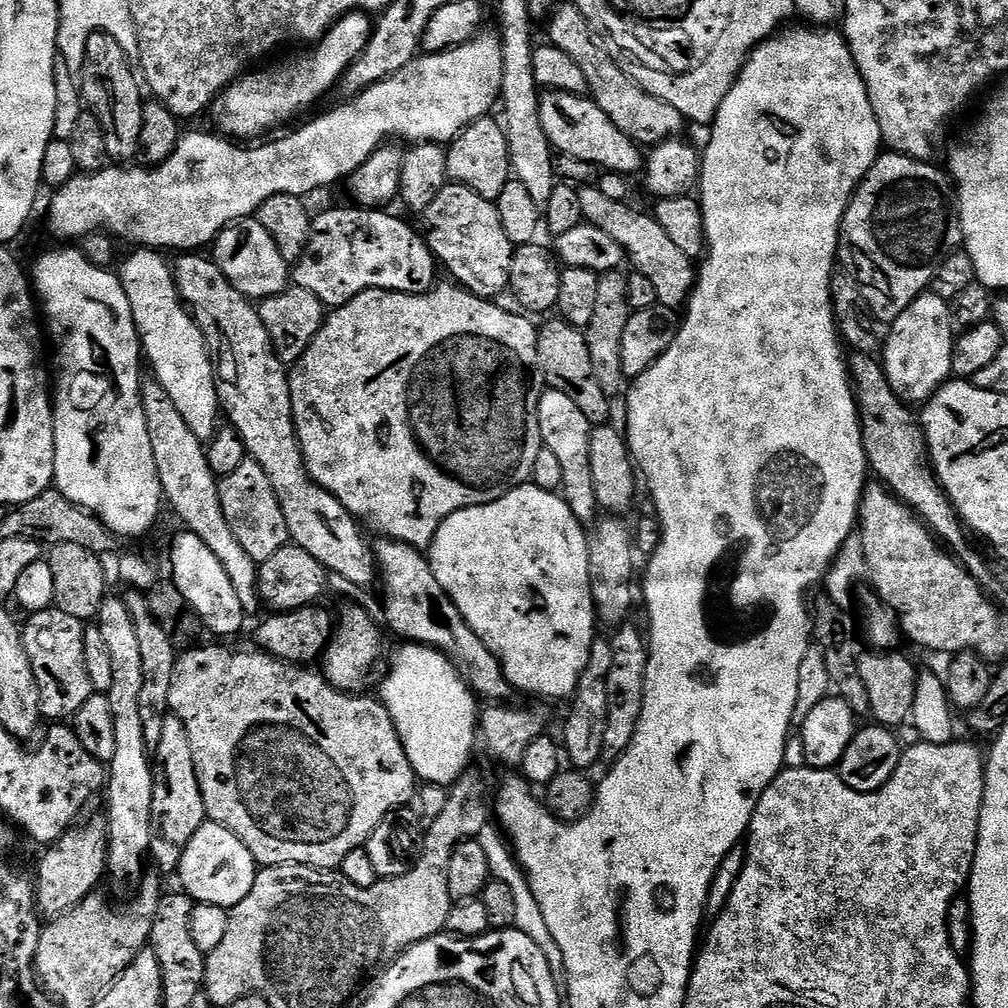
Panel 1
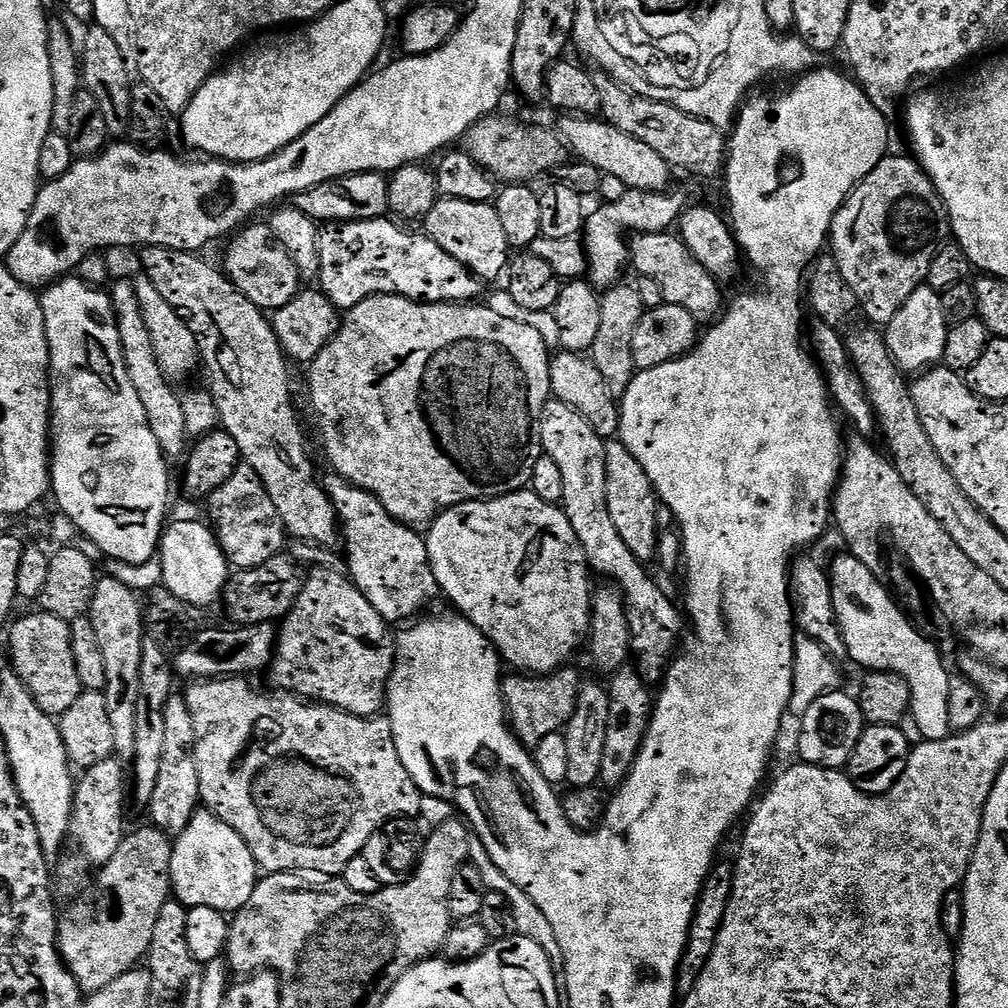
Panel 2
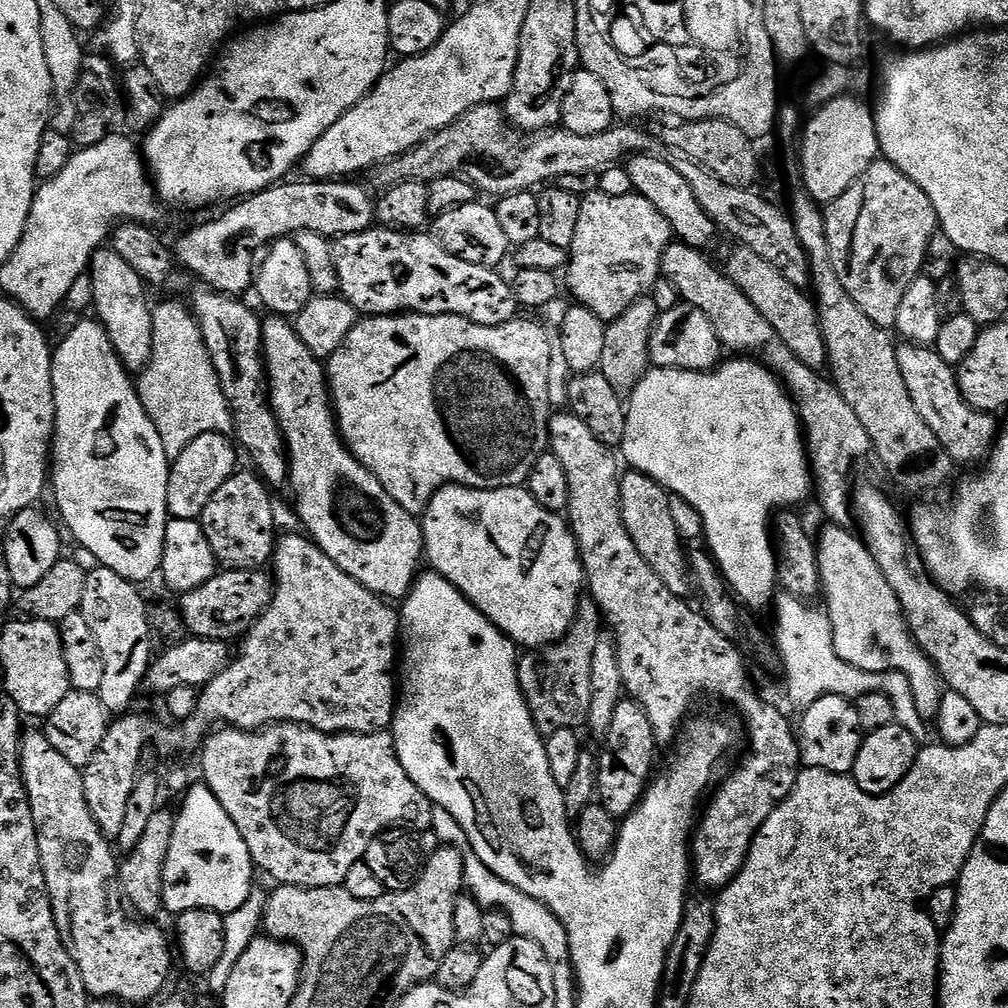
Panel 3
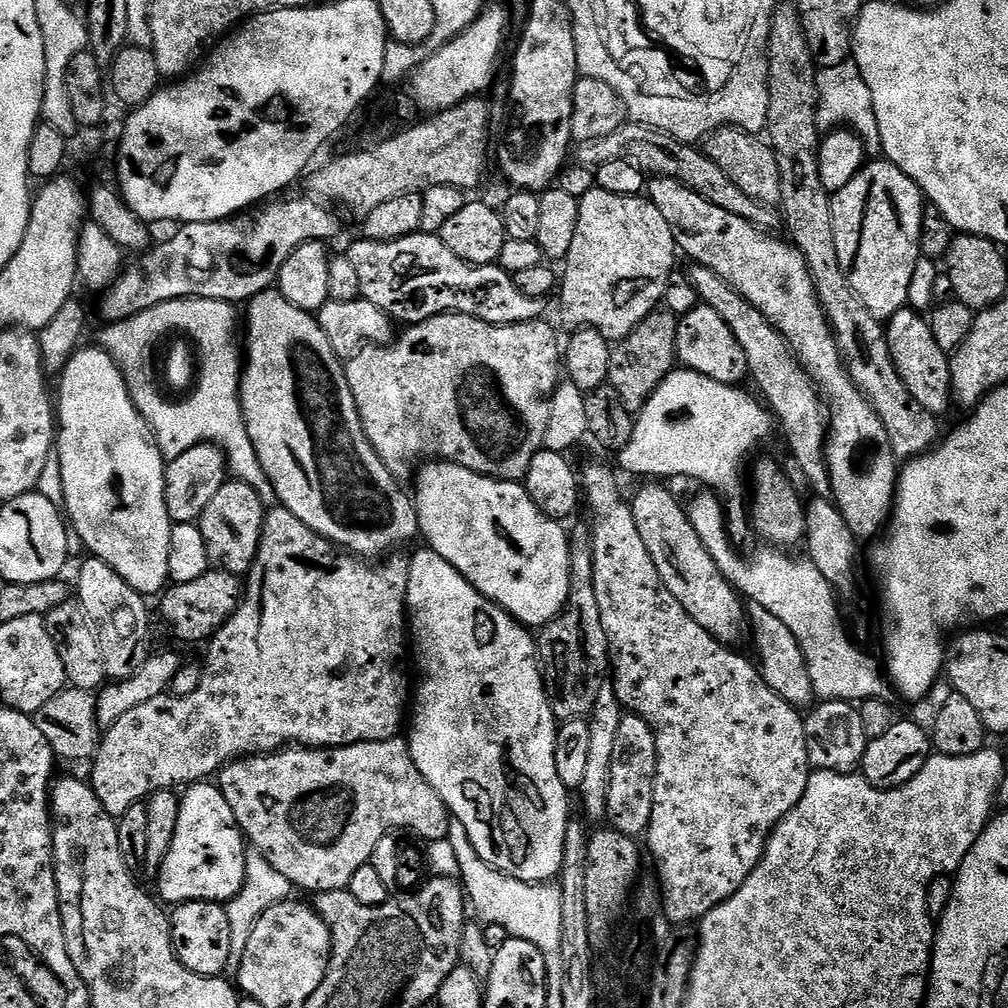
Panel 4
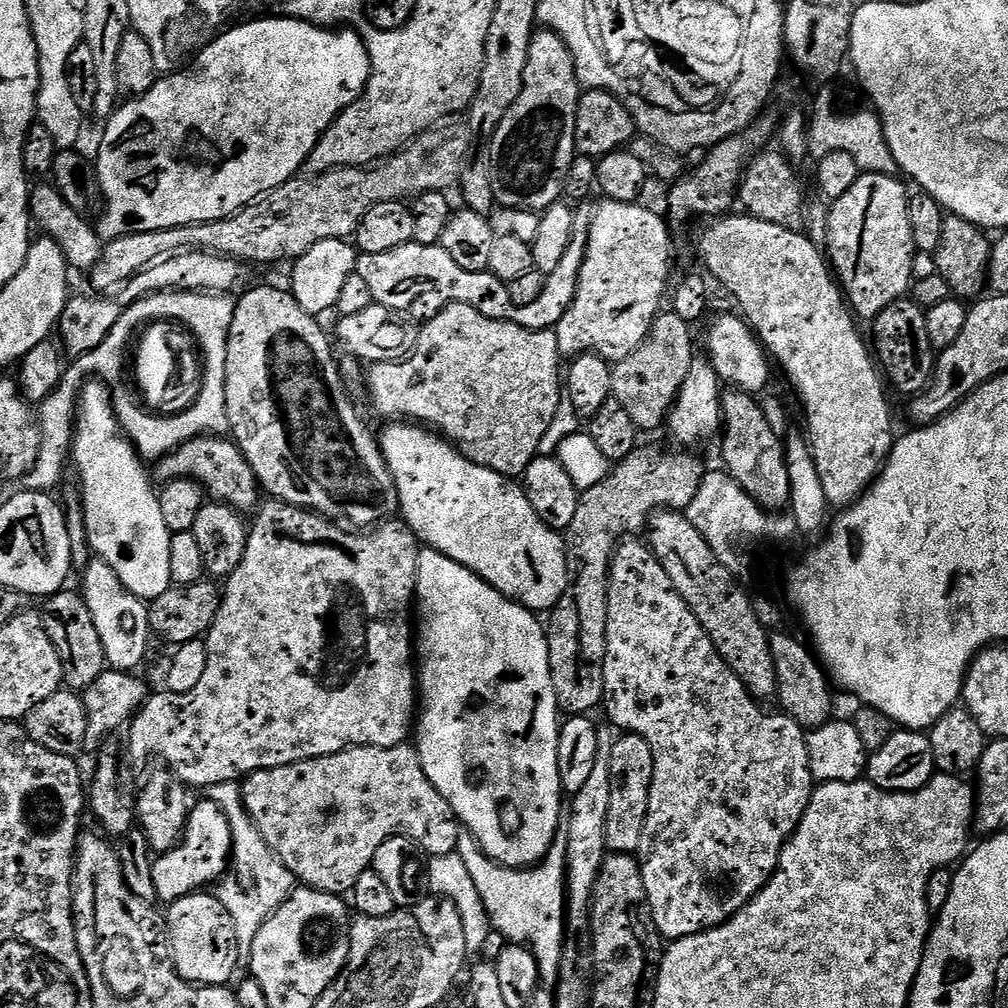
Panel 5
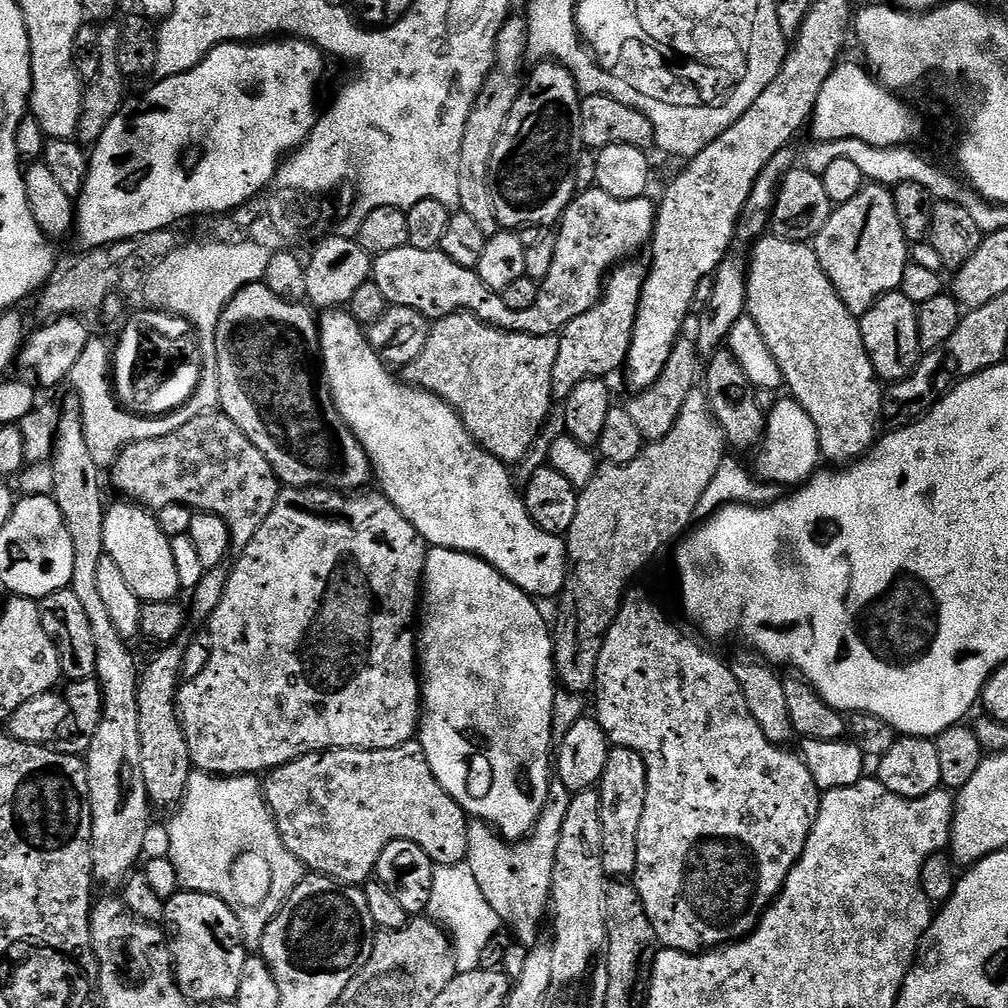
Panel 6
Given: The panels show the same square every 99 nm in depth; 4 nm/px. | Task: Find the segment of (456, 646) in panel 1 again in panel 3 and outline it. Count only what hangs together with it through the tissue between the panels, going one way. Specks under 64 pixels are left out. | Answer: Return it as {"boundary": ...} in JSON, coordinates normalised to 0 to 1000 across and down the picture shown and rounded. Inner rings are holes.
{"boundary":[[[273,312],[267,313],[261,318],[262,326],[260,327],[260,335],[262,336],[262,359],[264,362],[264,380],[268,390],[268,400],[274,418],[278,421],[278,426],[282,432],[282,438],[286,442],[286,475],[288,477],[288,485],[294,491],[292,503],[301,520],[301,527],[309,534],[311,539],[321,547],[323,554],[327,554],[327,558],[331,558],[331,562],[335,562],[335,565],[339,565],[347,573],[351,573],[351,577],[355,577],[359,581],[363,581],[363,585],[367,585],[373,591],[380,591],[386,597],[400,596],[401,592],[409,585],[409,580],[413,578],[414,571],[419,566],[419,557],[422,555],[421,546],[421,526],[418,517],[412,512],[408,512],[403,506],[399,506],[399,502],[395,502],[395,498],[391,498],[391,494],[387,494],[387,490],[383,490],[383,486],[379,486],[379,478],[375,478],[375,474],[371,474],[371,470],[367,470],[367,466],[363,466],[363,462],[359,462],[359,458],[355,458],[355,454],[351,454],[351,450],[346,446],[341,438],[340,433],[337,432],[335,418],[331,408],[329,399],[329,390],[325,388],[325,371],[322,362],[312,351],[308,351],[308,346],[304,343],[304,339],[300,339],[300,335],[296,335],[293,324],[283,314]]]}

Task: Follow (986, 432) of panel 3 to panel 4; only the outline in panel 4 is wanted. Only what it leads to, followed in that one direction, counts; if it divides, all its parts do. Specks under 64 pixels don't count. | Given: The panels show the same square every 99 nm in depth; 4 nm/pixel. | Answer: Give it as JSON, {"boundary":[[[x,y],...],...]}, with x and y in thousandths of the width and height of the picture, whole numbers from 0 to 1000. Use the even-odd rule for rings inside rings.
{"boundary":[[[899,304],[879,318],[879,328],[883,355],[887,367],[891,369],[891,375],[895,375],[899,387],[903,387],[911,403],[915,403],[930,415],[936,414],[935,411],[939,407],[940,401],[942,405],[945,400],[942,353],[934,347],[931,339],[927,339],[927,331],[923,327],[921,317],[908,306]]]}

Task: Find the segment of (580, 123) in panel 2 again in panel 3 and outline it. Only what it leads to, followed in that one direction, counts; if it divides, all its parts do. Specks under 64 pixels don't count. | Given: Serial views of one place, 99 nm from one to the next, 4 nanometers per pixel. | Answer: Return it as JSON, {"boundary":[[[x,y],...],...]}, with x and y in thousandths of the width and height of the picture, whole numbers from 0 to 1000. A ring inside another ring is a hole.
{"boundary":[[[628,155],[622,160],[621,166],[625,173],[627,189],[632,194],[641,196],[661,220],[665,220],[670,237],[677,242],[684,242],[686,246],[701,247],[701,242],[712,234],[710,221],[702,215],[700,208],[692,204],[692,196],[688,196],[688,188],[681,185],[681,177],[669,169],[666,160],[658,159],[654,155]]]}

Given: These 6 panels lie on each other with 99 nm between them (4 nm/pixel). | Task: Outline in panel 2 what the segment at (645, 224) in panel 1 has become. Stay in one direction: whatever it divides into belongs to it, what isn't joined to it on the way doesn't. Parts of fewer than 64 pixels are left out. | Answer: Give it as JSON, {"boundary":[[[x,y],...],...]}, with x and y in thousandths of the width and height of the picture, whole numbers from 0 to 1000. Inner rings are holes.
{"boundary":[[[637,230],[628,233],[625,238],[625,262],[631,265],[638,277],[653,280],[653,288],[657,288],[659,301],[677,304],[690,316],[691,322],[702,323],[715,313],[720,302],[720,294],[714,291],[715,279],[705,274],[685,252],[674,233],[662,230]]]}

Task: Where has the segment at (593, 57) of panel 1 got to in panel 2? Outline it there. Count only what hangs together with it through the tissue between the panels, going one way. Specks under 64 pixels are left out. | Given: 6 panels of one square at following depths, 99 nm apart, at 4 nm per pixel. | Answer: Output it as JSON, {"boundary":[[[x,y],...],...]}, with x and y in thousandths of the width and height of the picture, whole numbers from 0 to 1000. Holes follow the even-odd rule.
{"boundary":[[[592,70],[588,74],[589,85],[593,85],[595,98],[594,114],[613,129],[641,141],[668,168],[680,167],[690,175],[713,176],[720,162],[720,135],[715,128],[695,115],[686,115],[673,109],[667,103],[646,99],[623,90],[618,83],[608,79],[601,71]]]}

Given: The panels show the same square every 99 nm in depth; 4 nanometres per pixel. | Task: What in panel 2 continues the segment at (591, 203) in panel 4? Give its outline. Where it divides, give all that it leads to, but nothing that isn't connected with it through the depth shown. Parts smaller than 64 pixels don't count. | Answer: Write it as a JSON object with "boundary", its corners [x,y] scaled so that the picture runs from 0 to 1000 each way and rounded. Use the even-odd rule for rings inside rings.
{"boundary":[[[667,188],[653,190],[628,190],[623,189],[617,196],[608,202],[595,204],[591,211],[582,215],[577,231],[580,246],[583,247],[582,277],[588,286],[602,288],[616,277],[619,262],[625,258],[625,242],[622,237],[615,238],[615,230],[611,226],[631,226],[632,231],[637,230],[662,230],[674,219],[676,210],[681,205],[681,199],[675,194],[670,194]]]}

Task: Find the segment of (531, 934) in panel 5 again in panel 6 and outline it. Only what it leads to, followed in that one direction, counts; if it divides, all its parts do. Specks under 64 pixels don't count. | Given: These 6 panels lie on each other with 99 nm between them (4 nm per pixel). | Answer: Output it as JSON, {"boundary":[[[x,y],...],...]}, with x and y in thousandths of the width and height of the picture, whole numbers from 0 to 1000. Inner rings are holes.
{"boundary":[[[561,778],[544,779],[544,795],[532,818],[518,833],[505,835],[491,828],[489,822],[477,814],[465,814],[463,821],[463,851],[472,876],[496,913],[510,925],[517,938],[527,938],[535,934],[534,925],[540,909],[543,910],[549,877],[550,847],[554,847],[554,831],[565,787]]]}

